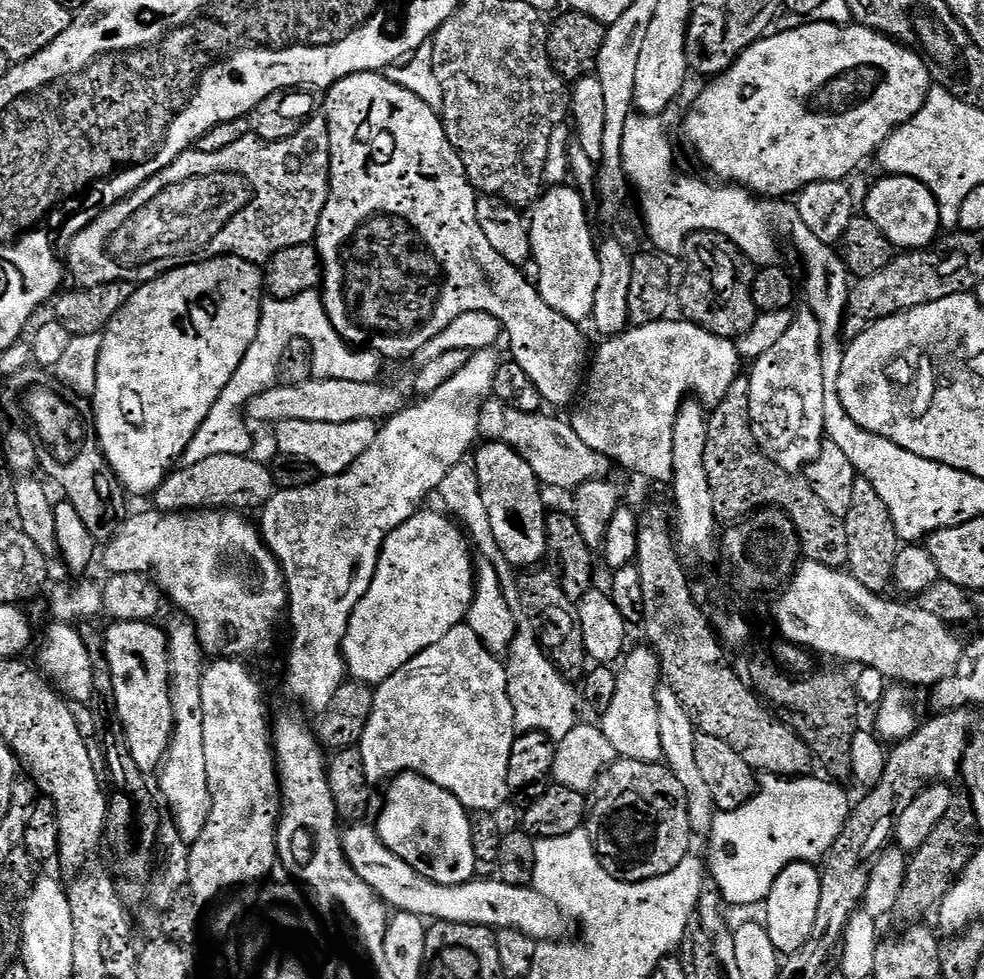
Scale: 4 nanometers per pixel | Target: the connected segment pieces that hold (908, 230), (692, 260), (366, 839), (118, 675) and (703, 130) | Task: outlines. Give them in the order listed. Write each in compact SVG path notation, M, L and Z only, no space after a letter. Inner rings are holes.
M912 176L883 177L868 192L864 200L863 215L868 217L882 234L888 236L888 240L896 250L911 250L927 248L936 242L939 237L942 222L940 204L922 182L918 182Z
M698 232L685 242L682 253L684 277L678 280L678 304L683 319L710 334L735 341L754 324L758 311L751 297L753 273L737 245L722 234Z
M368 822L349 823L343 829L342 844L344 856L352 869L379 894L389 909L396 912L409 912L428 922L462 922L493 930L513 928L522 930L522 934L537 942L560 942L565 939L564 931L569 921L563 910L534 887L508 885L501 878L473 878L458 886L442 886L438 882L430 882L430 878L422 878L414 866L402 862L398 854L391 852L376 833L375 827Z
M122 621L112 622L108 625L109 628L103 629L103 636L105 642L105 654L109 660L110 670L113 672L114 682L114 698L116 699L116 717L115 719L120 722L124 727L124 734L126 742L129 746L129 752L134 756L134 761L138 766L145 770L159 769L163 765L164 758L168 754L168 745L172 743L172 723L174 722L174 714L172 713L172 689L170 687L170 677L168 674L168 632L165 629L160 629L156 622L149 621Z
M807 22L800 28L788 29L785 32L772 32L771 34L764 35L761 40L756 40L752 43L741 56L737 56L735 62L732 63L725 72L720 73L718 76L711 77L711 79L709 79L705 84L708 85L706 85L705 88L696 96L696 105L694 105L689 112L685 111L683 113L682 129L684 128L685 138L688 139L690 143L696 144L697 154L708 163L709 170L713 172L711 175L715 177L717 181L727 182L729 185L740 185L743 188L747 188L749 192L760 198L765 198L764 196L782 196L778 198L788 198L790 197L788 195L790 195L791 192L791 196L793 194L799 194L808 184L822 182L823 180L847 181L849 179L848 175L850 175L851 172L871 154L871 152L873 155L873 153L879 150L890 138L890 134L895 130L895 128L899 128L900 125L910 122L910 118L914 118L914 114L918 114L918 110L922 110L922 106L928 97L928 91L930 91L934 86L934 81L931 73L928 72L928 63L925 62L924 57L921 56L915 48L909 48L901 44L900 41L892 39L891 36L885 36L882 32L876 32L873 28L866 28L863 24L857 24L855 22L849 23L847 26L842 24Z

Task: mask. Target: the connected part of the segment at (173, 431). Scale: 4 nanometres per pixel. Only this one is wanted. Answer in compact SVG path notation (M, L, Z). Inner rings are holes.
M213 256L203 260L201 264L188 264L185 268L175 268L173 272L166 272L156 280L141 283L133 291L130 302L126 302L126 306L118 310L118 314L104 329L94 383L96 393L91 393L90 396L92 414L96 418L96 433L100 439L104 457L108 459L108 465L129 493L137 492L138 495L147 497L154 493L168 474L179 465L186 446L190 446L190 438L194 438L194 434L198 434L198 426L206 422L214 402L218 402L222 390L226 390L226 382L234 378L234 370L238 370L246 350L250 350L250 342L254 342L254 334L258 334L260 306L265 292L262 272L257 265L237 256Z

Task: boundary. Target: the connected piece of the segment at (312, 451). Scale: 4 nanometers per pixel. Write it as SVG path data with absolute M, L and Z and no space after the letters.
M287 420L275 425L276 448L284 456L293 456L296 460L305 460L312 468L317 468L320 476L333 476L342 474L370 446L374 446L374 440L378 431L377 421L359 420L358 422L294 422Z

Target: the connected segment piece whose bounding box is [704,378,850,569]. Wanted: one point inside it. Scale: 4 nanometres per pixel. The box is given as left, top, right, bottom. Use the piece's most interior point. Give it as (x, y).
(743, 479)

